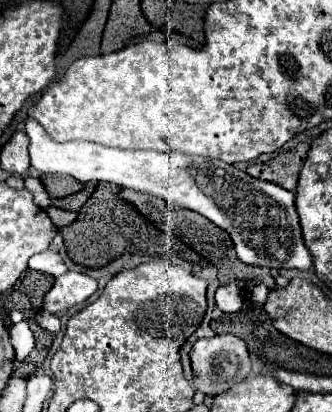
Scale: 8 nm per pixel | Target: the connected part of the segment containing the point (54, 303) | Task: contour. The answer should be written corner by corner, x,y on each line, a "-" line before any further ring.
65,272
43,298
43,310
57,314
85,302
97,290
97,280
83,272

